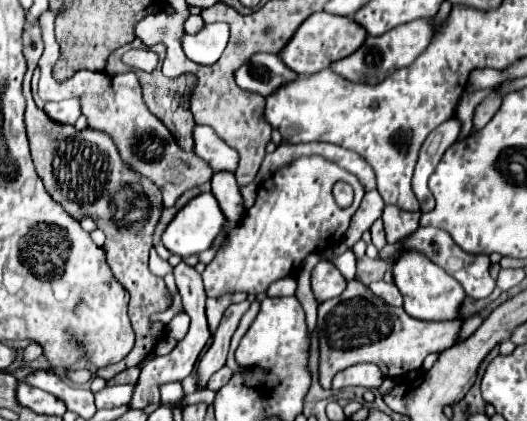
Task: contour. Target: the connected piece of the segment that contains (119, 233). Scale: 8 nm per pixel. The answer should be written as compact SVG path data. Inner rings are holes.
M39 23L29 25L25 29L23 47L25 47L25 59L27 59L27 73L23 79L23 95L27 101L25 129L27 129L31 159L35 163L37 175L45 183L47 193L57 203L61 203L71 217L95 219L97 227L107 235L105 249L111 255L113 275L131 295L128 315L137 339L135 339L135 347L123 361L96 371L96 376L110 380L121 371L139 365L141 359L153 351L157 339L161 339L163 325L155 325L155 327L149 325L149 317L153 313L165 311L169 307L169 291L163 279L155 277L149 271L149 251L153 247L151 235L163 209L159 187L155 187L149 179L143 179L143 175L131 171L129 167L121 163L117 147L111 143L109 135L103 135L101 131L91 131L91 129L83 129L79 133L75 131L75 127L67 127L67 125L59 127L59 123L51 123L51 119L43 115L43 109L39 109L31 97L31 75L43 53Z

